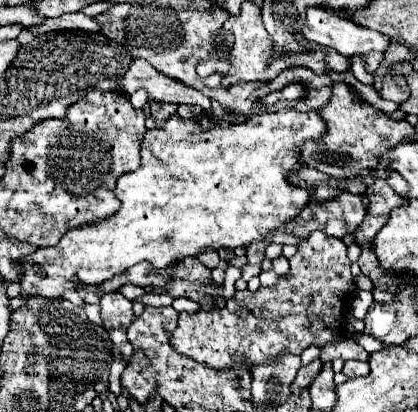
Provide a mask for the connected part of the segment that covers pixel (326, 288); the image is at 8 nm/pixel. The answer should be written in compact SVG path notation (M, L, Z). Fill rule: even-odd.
M313 231L305 241L299 243L297 253L289 259L289 273L279 277L279 281L271 287L259 287L255 293L251 291L235 291L231 299L227 299L223 309L201 309L195 313L181 313L179 325L171 335L171 347L191 357L211 369L231 369L235 365L255 367L261 363L269 363L285 353L301 355L303 349L317 345L319 349L327 343L337 343L343 339L343 319L345 319L345 303L347 297L355 291L355 281L351 275L351 261L347 257L347 245L341 239L327 237L323 231Z

